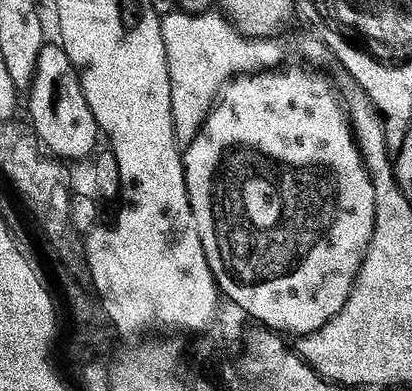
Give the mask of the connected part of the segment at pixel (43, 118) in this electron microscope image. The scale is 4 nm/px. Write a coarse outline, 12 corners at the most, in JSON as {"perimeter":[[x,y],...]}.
{"perimeter":[[61,44],[40,51],[29,124],[54,157],[82,161],[100,130]]}

